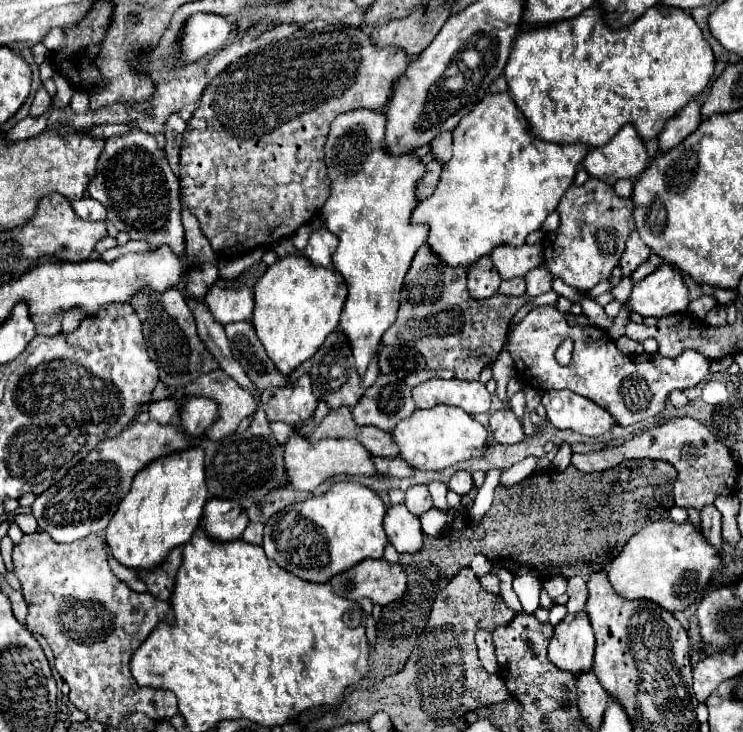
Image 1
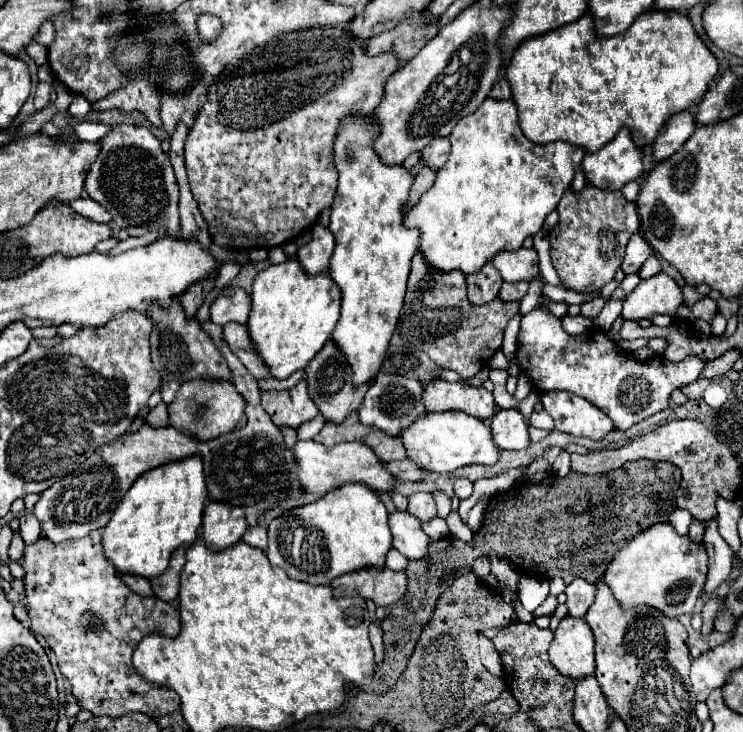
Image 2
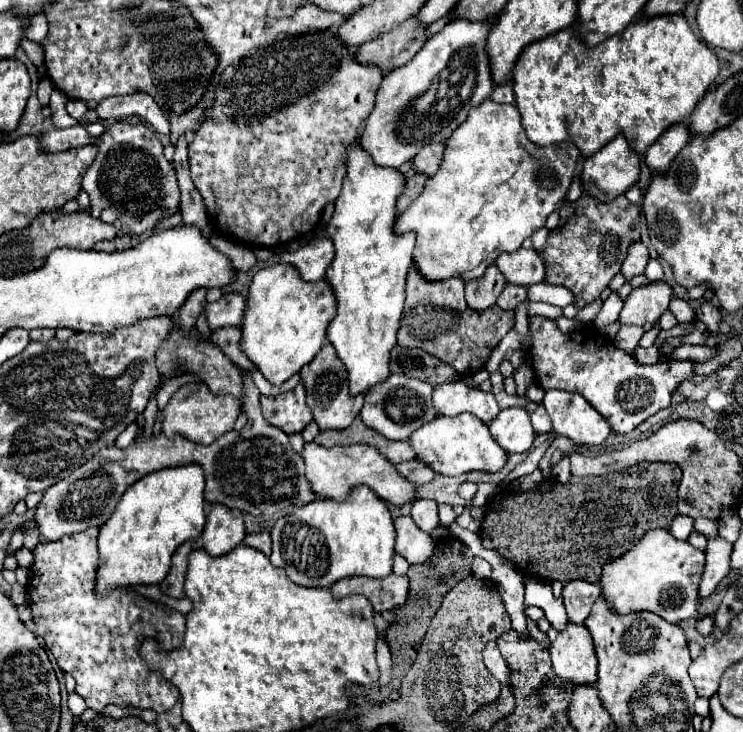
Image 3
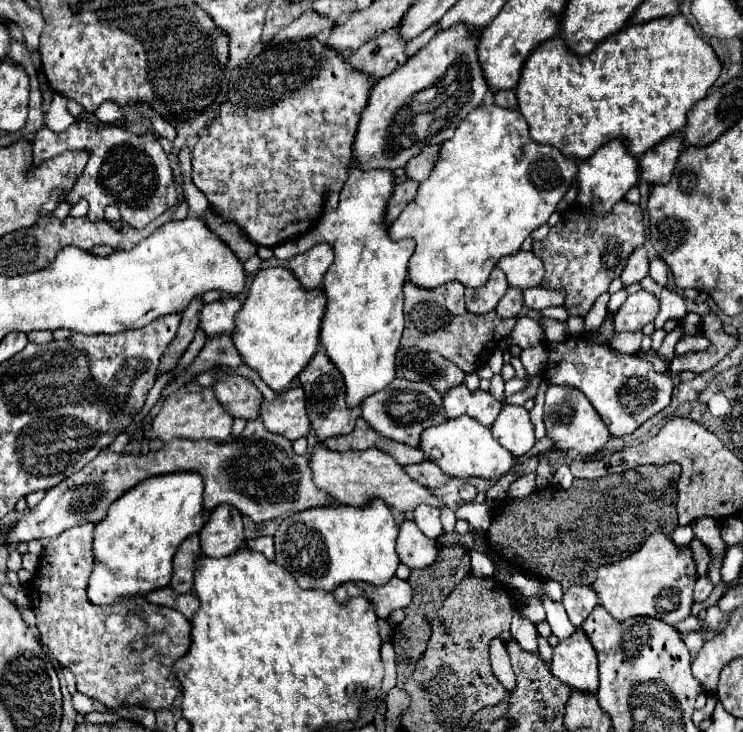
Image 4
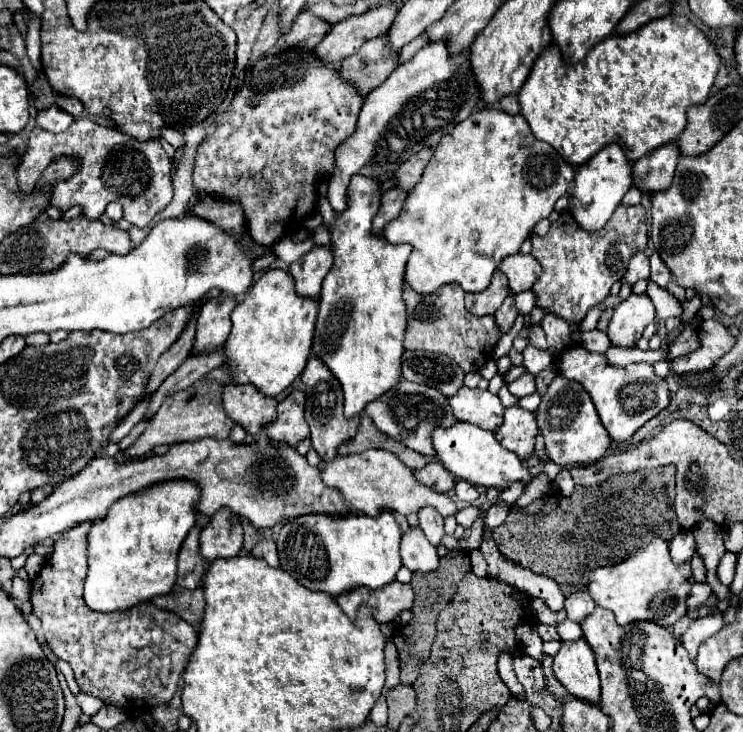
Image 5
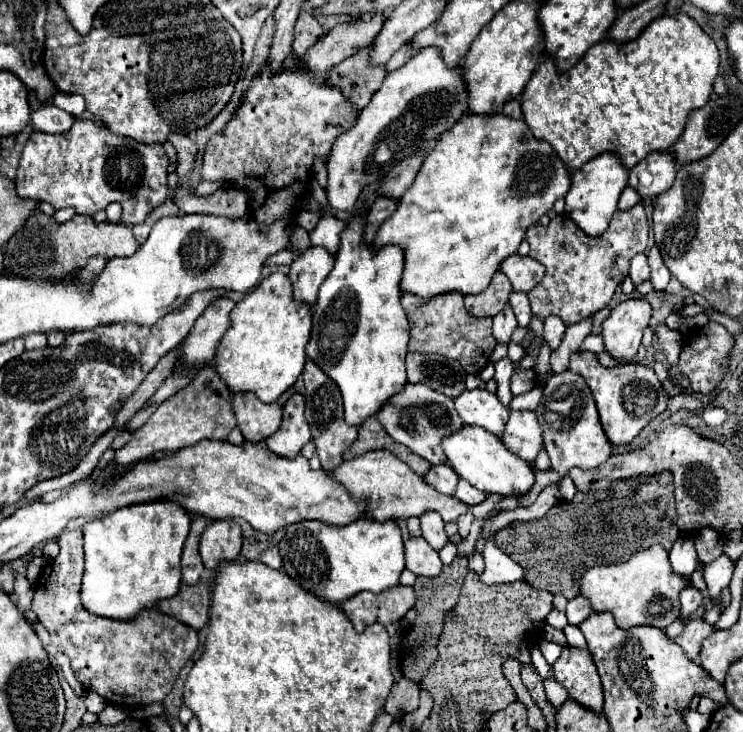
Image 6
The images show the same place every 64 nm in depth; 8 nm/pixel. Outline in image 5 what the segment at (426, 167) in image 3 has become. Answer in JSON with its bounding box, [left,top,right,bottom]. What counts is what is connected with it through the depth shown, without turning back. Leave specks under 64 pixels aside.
[394,148,434,190]

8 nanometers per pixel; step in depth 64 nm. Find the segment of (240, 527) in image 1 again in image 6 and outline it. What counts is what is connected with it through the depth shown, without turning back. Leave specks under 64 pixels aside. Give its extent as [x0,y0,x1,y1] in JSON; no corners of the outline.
[200,520,242,570]

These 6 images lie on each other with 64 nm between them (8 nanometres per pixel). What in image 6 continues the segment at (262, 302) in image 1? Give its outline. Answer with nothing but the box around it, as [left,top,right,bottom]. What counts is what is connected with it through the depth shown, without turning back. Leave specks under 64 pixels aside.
[214,274,312,402]

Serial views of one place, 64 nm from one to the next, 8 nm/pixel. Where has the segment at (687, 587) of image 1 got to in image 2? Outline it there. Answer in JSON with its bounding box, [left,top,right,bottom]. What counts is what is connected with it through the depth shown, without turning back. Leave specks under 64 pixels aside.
[604,522,708,618]

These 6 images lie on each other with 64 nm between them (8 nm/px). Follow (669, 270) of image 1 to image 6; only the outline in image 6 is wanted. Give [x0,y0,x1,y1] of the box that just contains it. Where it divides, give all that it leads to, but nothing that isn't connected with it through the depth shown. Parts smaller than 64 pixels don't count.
[602,298,652,358]

